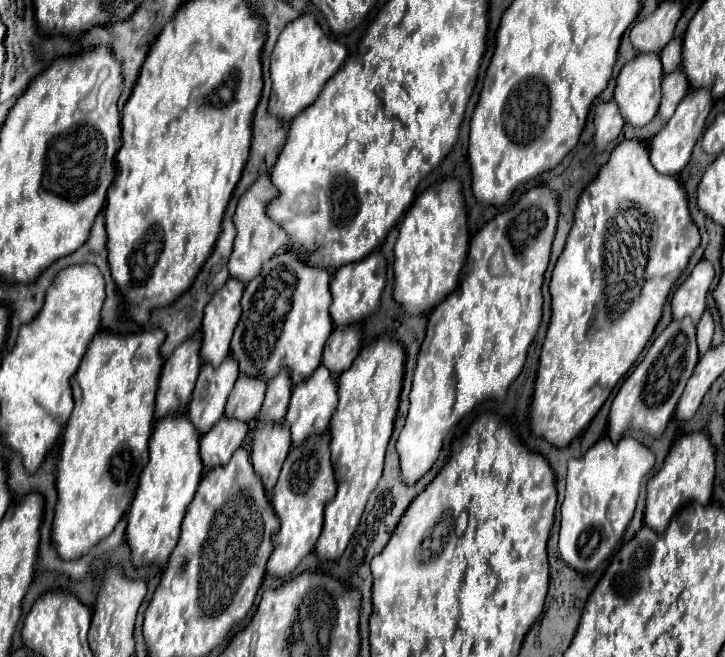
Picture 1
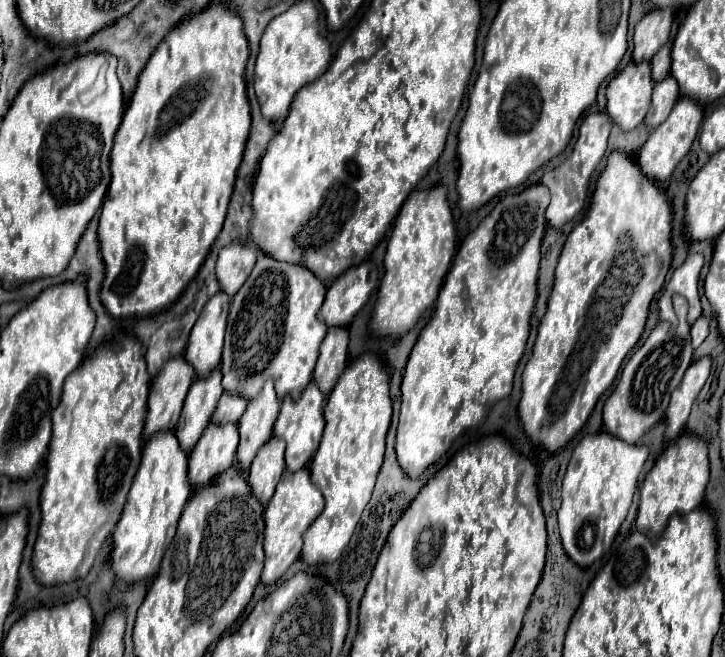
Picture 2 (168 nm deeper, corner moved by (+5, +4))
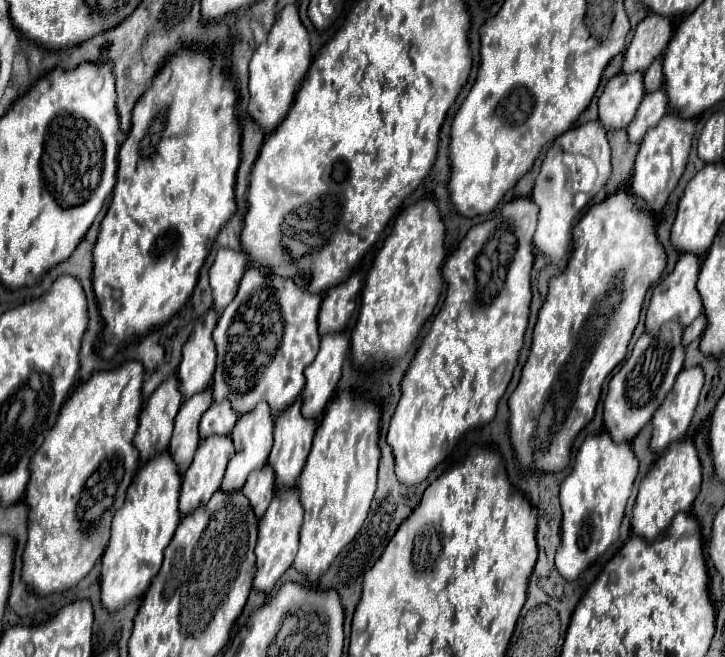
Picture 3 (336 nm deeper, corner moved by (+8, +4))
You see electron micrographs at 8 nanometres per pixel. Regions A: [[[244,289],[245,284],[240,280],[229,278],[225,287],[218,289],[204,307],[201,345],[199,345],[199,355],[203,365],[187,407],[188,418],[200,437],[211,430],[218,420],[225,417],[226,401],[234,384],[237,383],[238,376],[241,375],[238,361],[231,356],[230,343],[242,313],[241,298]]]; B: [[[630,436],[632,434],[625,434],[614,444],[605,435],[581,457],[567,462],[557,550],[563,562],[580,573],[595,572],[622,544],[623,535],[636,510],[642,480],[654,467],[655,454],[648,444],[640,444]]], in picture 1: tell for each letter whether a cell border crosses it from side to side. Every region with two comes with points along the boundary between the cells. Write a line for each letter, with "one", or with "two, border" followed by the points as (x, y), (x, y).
A: two, border (230, 355), (215, 367), (212, 364), (203, 363)
B: one

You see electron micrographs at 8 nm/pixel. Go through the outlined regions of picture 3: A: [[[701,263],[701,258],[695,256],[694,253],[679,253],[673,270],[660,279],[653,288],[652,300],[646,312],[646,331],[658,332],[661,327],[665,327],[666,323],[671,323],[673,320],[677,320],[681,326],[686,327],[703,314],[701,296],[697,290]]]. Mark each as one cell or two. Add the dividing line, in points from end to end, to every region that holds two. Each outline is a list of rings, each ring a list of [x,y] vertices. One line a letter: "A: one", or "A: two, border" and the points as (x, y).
A: one

